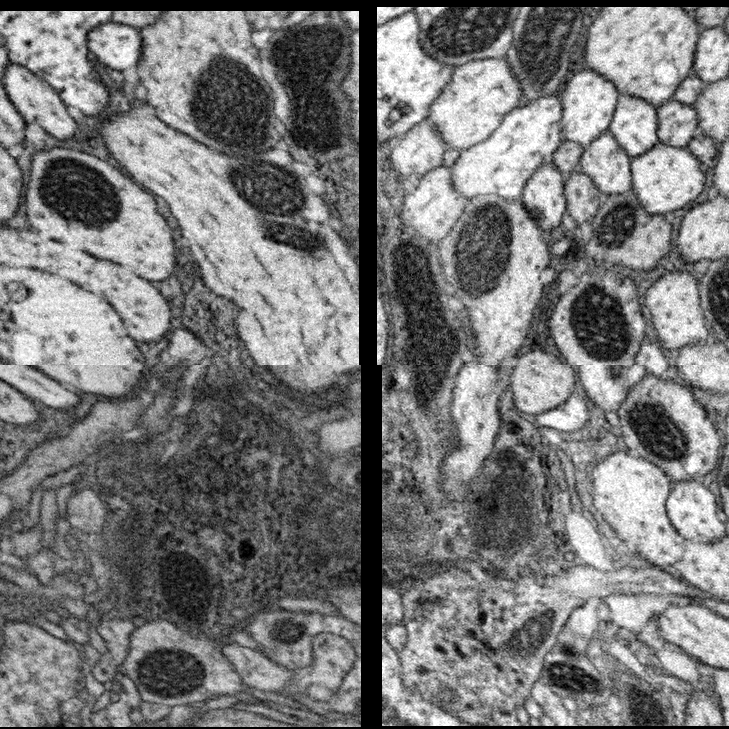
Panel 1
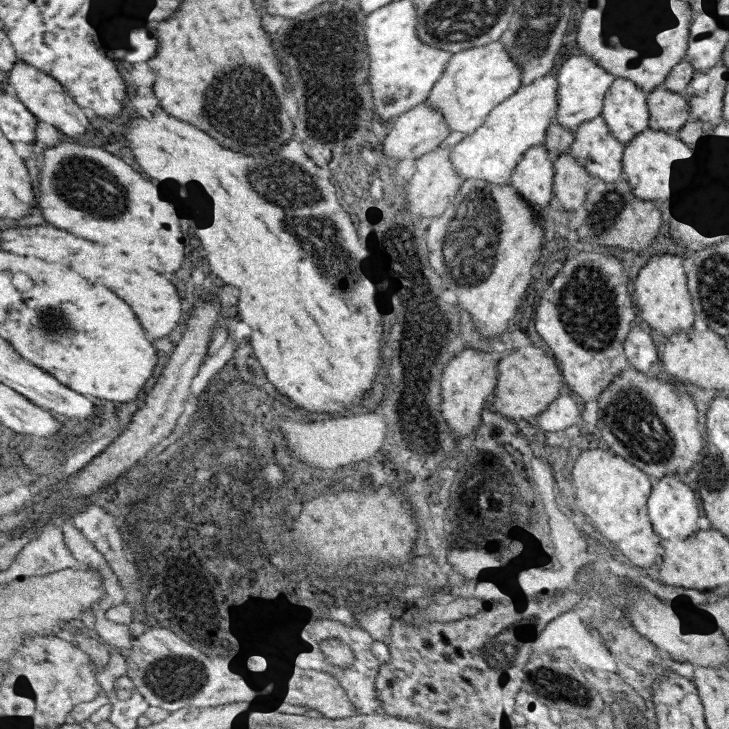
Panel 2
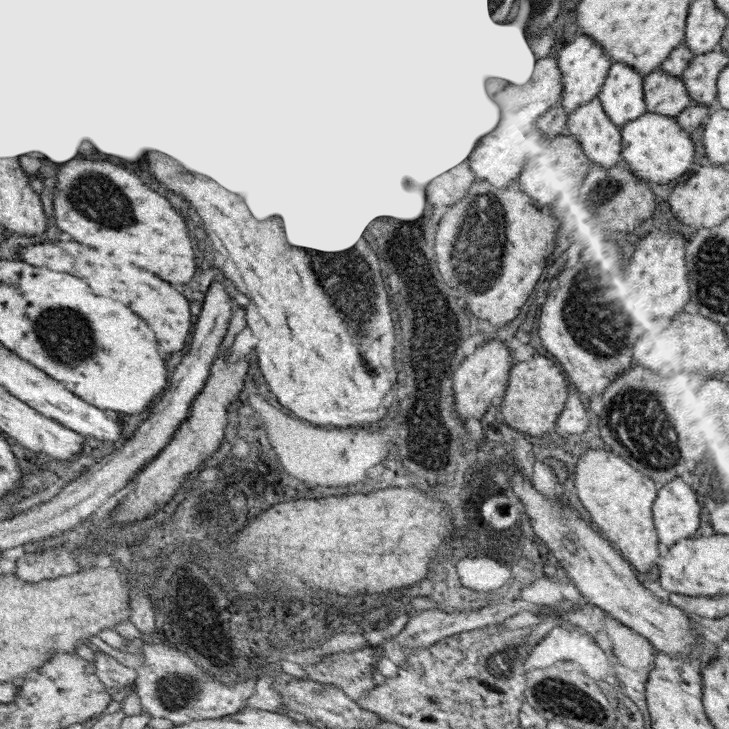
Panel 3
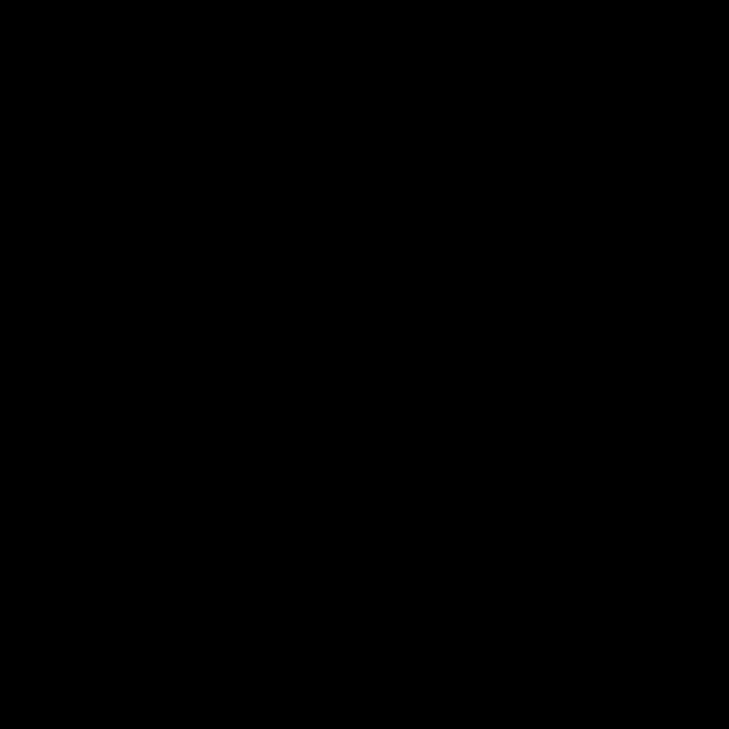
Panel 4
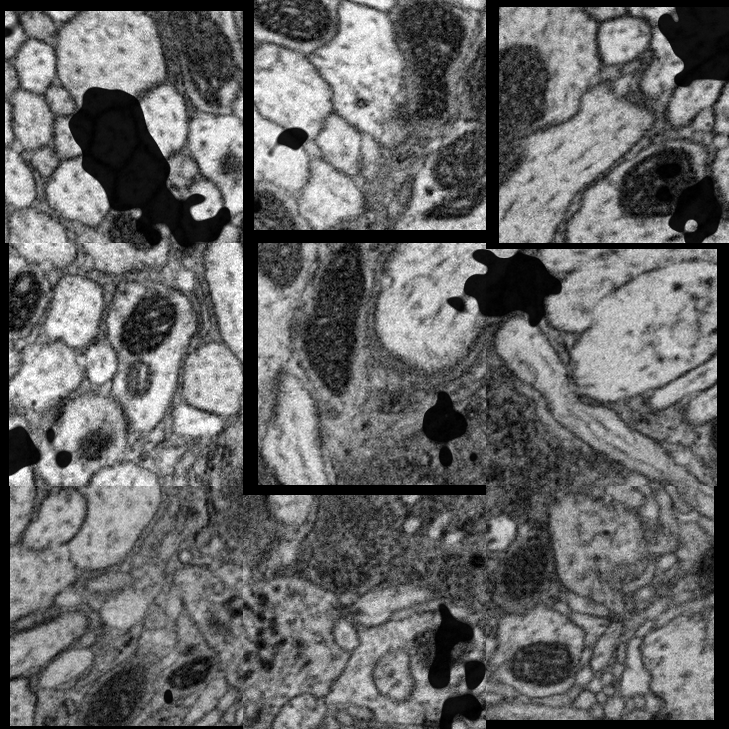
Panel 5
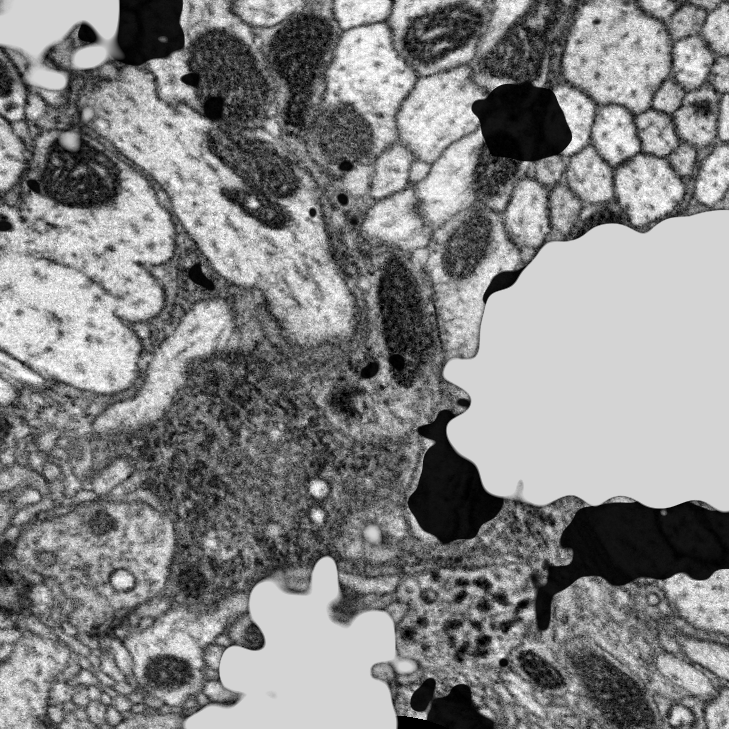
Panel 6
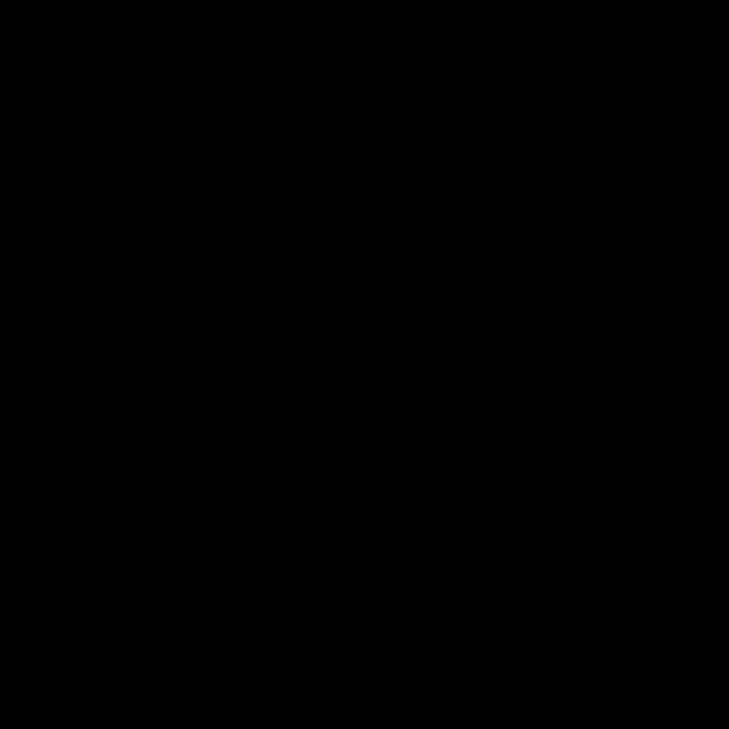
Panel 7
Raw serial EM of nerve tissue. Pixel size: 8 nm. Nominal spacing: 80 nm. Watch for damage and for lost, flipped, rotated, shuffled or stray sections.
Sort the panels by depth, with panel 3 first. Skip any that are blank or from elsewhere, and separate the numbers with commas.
3, 2, 1, 5, 6

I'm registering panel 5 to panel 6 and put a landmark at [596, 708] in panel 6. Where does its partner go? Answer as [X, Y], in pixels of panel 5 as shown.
[142, 705]

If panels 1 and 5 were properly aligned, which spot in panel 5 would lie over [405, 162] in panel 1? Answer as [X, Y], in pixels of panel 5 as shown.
[345, 141]

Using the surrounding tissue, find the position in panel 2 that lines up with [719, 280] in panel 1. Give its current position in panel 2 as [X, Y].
[707, 273]

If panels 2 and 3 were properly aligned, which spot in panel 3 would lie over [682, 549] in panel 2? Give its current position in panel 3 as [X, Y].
[688, 558]

